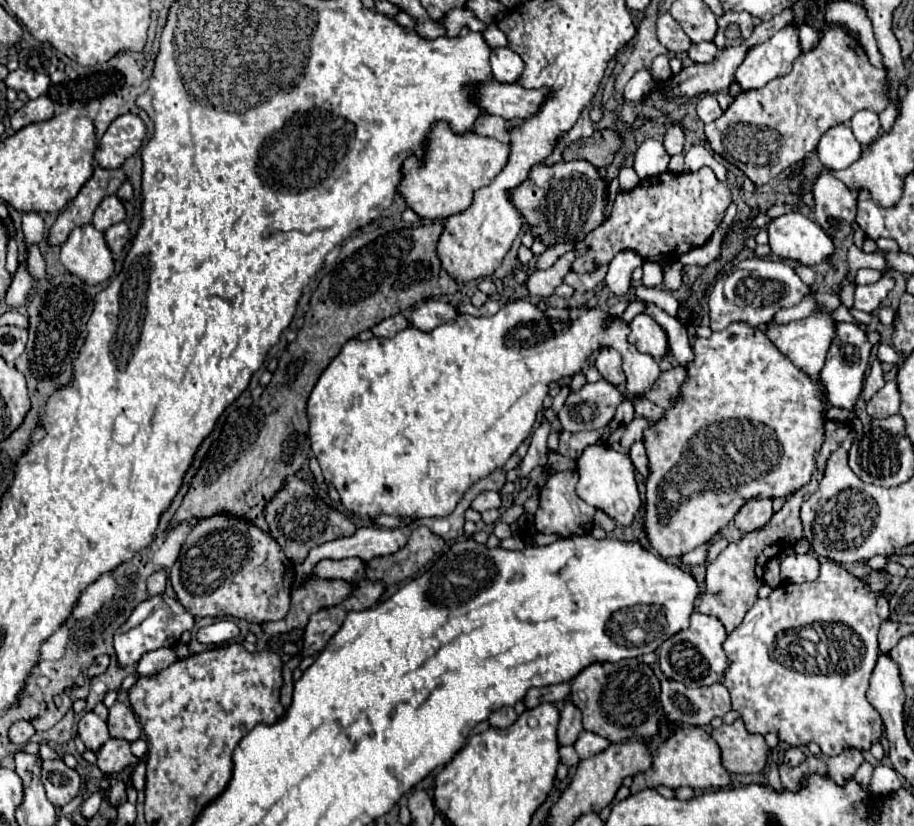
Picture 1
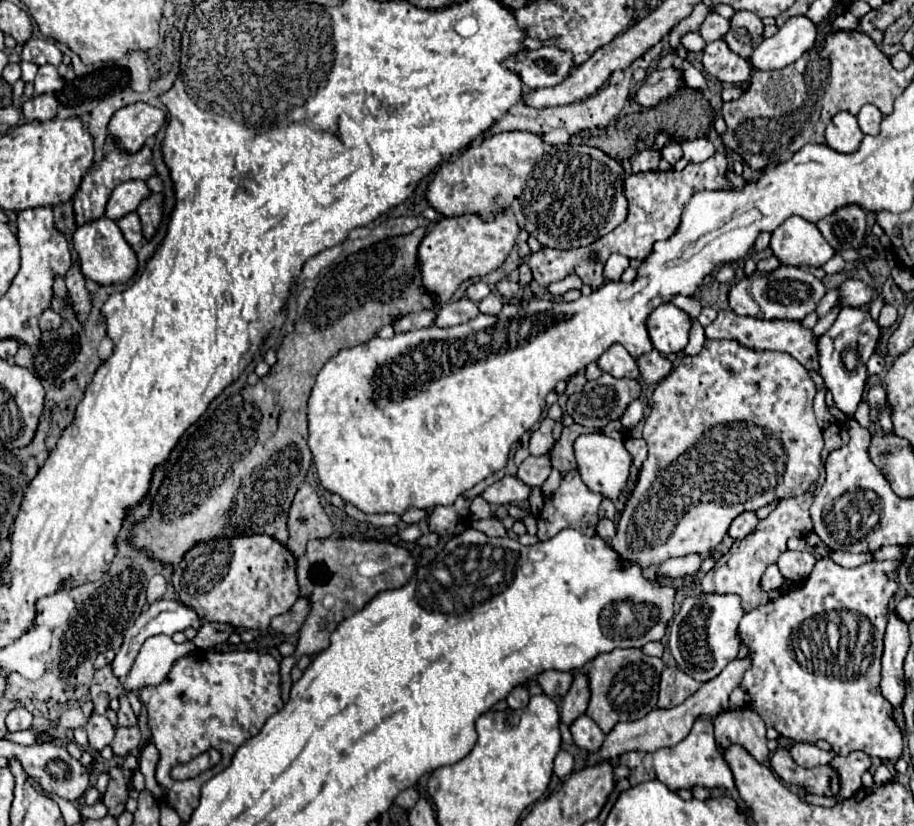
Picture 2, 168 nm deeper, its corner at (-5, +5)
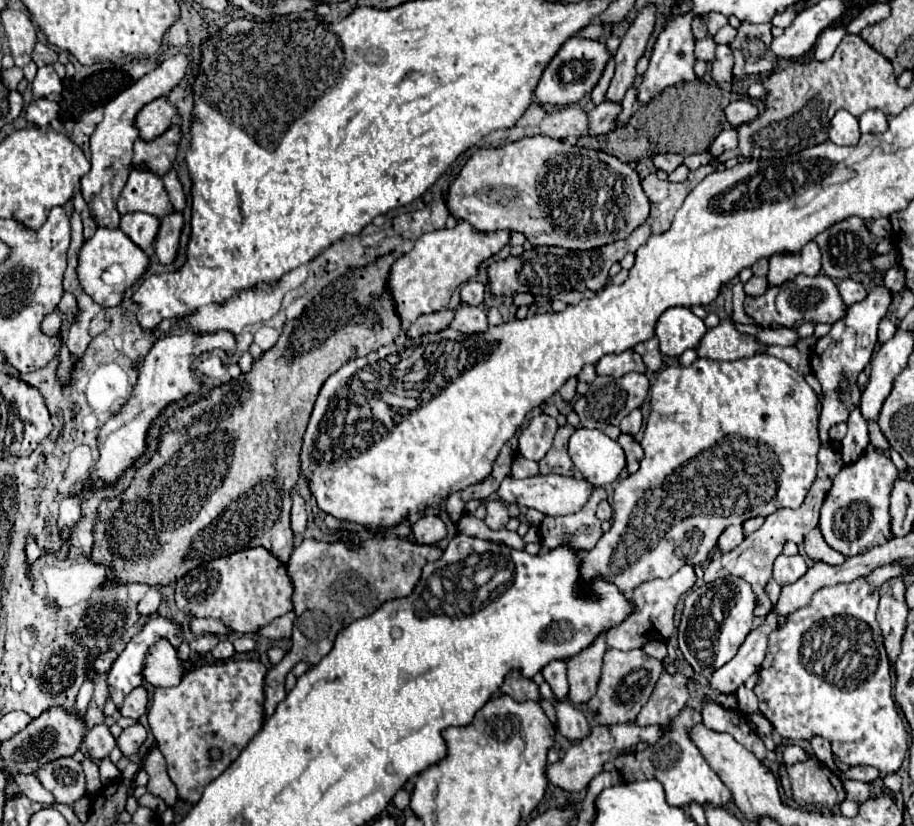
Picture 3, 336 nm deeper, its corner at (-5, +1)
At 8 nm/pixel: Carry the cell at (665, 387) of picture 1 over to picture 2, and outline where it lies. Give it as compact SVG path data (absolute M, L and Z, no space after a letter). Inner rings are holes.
M651 349L649 353L639 355L637 365L639 365L641 377L647 385L657 385L663 377L667 377L667 373L671 373L671 361L661 357L661 353L657 349Z

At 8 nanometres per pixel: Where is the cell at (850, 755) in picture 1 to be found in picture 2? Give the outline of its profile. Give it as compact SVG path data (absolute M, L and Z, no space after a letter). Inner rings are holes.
M853 751L853 753L845 755L845 757L837 755L831 761L831 767L839 773L839 779L841 779L841 791L839 791L837 799L845 801L845 799L853 797L861 789L861 777L863 777L865 771L869 771L871 759L863 751Z

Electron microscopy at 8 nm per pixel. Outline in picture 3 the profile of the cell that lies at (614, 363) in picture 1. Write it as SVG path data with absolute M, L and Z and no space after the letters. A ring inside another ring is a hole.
M627 349L617 355L605 355L597 363L597 375L609 375L609 377L623 377L627 373L645 373L645 365L641 357L633 351Z

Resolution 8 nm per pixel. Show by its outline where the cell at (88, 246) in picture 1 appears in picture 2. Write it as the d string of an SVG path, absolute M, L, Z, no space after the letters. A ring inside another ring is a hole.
M101 217L97 221L91 221L83 227L79 227L73 235L73 247L79 255L81 273L95 281L97 285L113 285L113 283L127 283L137 273L137 257L135 251L125 241L121 229L115 221Z

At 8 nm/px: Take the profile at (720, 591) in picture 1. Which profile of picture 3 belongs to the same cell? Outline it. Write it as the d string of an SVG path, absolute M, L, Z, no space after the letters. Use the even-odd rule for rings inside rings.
M827 445L827 447L821 447L819 451L819 475L813 483L813 487L809 489L803 505L799 509L779 509L775 513L771 513L765 523L751 535L745 537L745 541L741 545L737 545L733 551L729 553L723 553L719 559L711 559L711 563L707 565L705 569L705 581L711 583L719 577L727 577L727 575L735 575L735 577L743 577L751 587L753 587L753 593L757 595L757 605L755 605L755 617L767 617L769 611L773 609L769 597L765 595L765 583L769 581L771 577L771 569L773 569L773 561L777 559L777 555L781 553L783 545L787 541L795 541L797 545L803 543L805 535L817 527L817 521L819 521L819 507L831 487L831 479L839 473L839 469L843 467L843 457L841 453L833 447L833 445Z

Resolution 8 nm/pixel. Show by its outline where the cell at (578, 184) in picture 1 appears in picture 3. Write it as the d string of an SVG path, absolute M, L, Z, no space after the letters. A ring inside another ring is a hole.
M545 135L525 137L495 149L477 149L451 183L447 197L449 213L457 221L469 221L479 231L519 231L533 247L555 245L571 251L595 249L617 239L627 239L647 219L645 205L649 213L649 201L645 201L639 177L631 165L603 151L579 149Z

